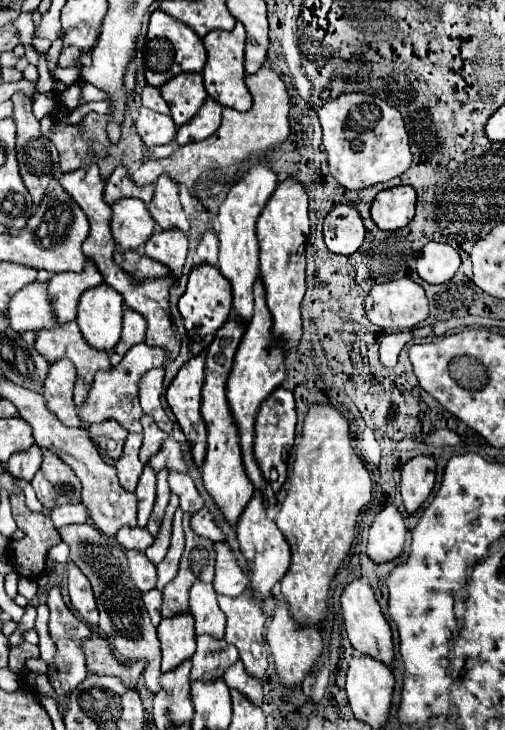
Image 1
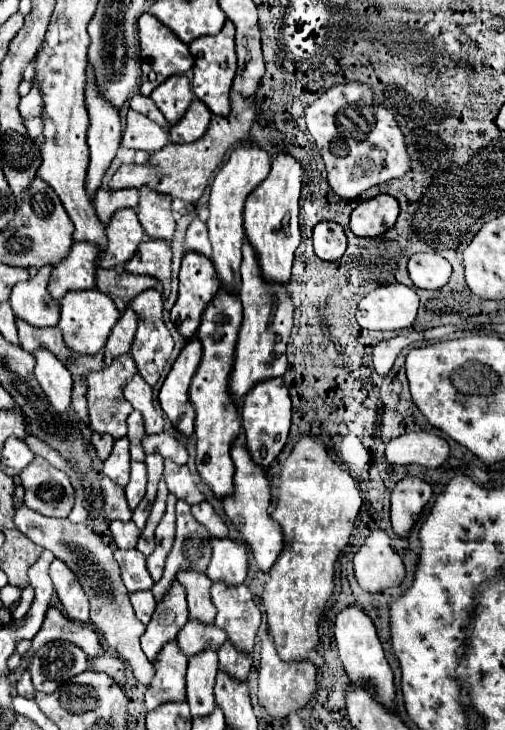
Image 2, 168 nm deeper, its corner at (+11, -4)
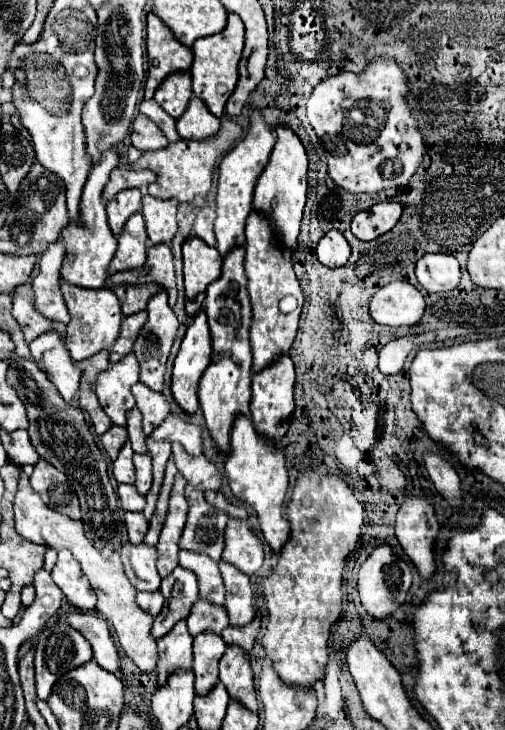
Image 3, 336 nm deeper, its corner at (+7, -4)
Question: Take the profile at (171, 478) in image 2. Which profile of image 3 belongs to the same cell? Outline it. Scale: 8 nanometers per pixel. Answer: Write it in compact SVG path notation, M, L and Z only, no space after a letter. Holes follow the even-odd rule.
M173 442L173 456L179 472L189 484L199 486L201 490L219 490L223 474L215 468L205 456L189 456L179 442Z

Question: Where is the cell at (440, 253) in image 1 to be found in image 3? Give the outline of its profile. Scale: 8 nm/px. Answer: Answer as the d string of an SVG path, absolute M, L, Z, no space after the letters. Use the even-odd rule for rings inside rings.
M425 254L419 258L415 274L427 292L449 292L459 286L461 268L451 254Z

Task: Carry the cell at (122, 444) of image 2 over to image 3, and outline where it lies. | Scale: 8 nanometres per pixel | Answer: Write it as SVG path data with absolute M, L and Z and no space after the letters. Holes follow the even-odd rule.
M129 442L121 448L117 460L113 462L113 476L117 482L125 482L125 484L133 484L135 482L135 466L133 466L133 450L129 446Z

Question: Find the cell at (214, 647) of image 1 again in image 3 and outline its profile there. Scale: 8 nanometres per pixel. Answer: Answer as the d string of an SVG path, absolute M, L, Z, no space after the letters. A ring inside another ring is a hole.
M199 598L191 608L187 626L191 636L197 636L205 630L221 634L221 630L229 626L229 616L225 614L225 606L213 606L213 602L205 602Z

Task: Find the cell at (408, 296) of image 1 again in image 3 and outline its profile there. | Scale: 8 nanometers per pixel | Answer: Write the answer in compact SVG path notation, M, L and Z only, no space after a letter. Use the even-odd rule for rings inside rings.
M389 282L371 300L371 316L385 326L413 326L425 312L425 298L409 282Z

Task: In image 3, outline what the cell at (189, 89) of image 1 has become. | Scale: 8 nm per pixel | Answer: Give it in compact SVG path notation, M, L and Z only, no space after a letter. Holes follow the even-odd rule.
M175 72L167 76L161 86L155 92L157 104L175 120L185 112L189 100L191 100L191 74L189 72Z

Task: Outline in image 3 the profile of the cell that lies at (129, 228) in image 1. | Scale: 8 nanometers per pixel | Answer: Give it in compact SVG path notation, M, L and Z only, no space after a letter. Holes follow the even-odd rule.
M137 212L133 214L123 232L117 238L119 248L115 258L109 264L109 274L123 272L123 270L133 270L141 268L147 258L147 232L145 232L145 222L143 216Z

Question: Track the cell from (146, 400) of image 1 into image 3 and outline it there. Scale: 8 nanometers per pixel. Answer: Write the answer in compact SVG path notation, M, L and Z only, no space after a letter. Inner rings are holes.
M141 382L133 386L133 396L143 414L143 432L149 436L165 420L165 416L169 416L169 402L163 394L149 390Z

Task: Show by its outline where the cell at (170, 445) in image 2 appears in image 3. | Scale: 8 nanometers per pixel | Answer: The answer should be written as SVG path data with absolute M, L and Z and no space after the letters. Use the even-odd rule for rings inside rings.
M167 416L157 430L153 430L155 440L167 440L167 442L181 442L185 450L189 450L191 456L203 454L203 440L201 440L201 426L187 422L179 416Z

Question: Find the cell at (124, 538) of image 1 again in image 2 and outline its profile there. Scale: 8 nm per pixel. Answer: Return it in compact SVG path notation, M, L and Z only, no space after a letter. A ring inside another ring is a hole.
M111 522L109 530L113 536L113 542L121 550L135 548L139 542L139 536L141 536L141 530L133 522Z

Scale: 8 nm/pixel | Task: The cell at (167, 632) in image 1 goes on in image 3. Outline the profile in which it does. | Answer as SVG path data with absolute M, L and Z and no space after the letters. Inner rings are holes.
M177 566L161 584L161 594L165 596L165 606L153 622L153 638L167 634L175 622L189 616L191 606L199 598L197 576L183 566Z

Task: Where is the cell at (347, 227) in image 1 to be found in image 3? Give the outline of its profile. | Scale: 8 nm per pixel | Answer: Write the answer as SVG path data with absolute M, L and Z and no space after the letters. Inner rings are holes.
M331 230L327 232L319 244L317 244L317 258L327 268L339 268L345 266L351 256L351 248L341 232Z

